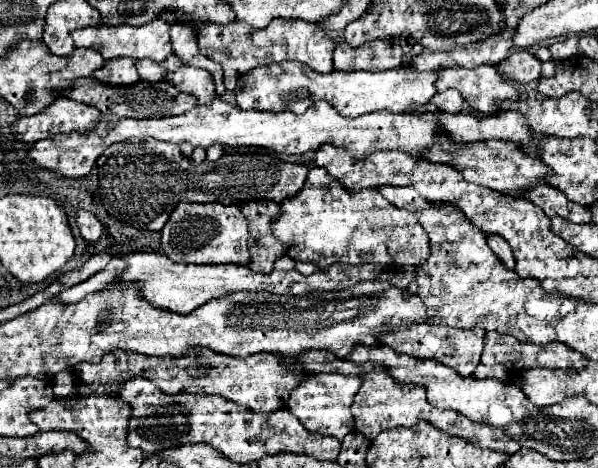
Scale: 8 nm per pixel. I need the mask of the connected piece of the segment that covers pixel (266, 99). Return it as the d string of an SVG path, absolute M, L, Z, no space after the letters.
M273 62L267 66L259 66L247 74L243 74L237 82L235 96L237 106L243 110L291 110L295 114L303 114L317 100L327 100L339 114L347 118L355 118L367 112L391 110L391 112L411 112L415 106L427 104L437 88L435 88L435 72L419 72L413 64L403 62L393 70L383 72L315 72L299 62Z

